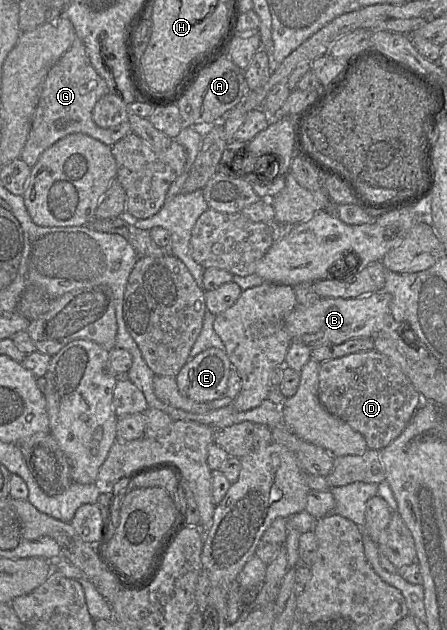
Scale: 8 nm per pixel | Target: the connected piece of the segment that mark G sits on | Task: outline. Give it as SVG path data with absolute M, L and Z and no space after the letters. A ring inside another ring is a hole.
M76 37L71 47L46 76L33 116L31 130L19 159L32 168L46 149L74 133L85 134L110 147L132 133L128 121L112 128L100 128L93 121L92 113L95 104L109 93L105 80L98 75L90 62L85 45Z

